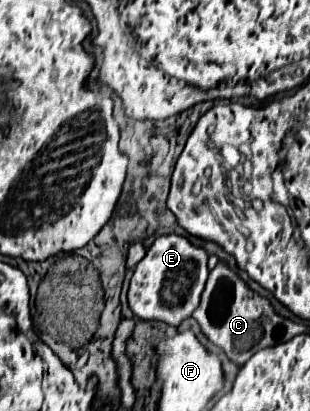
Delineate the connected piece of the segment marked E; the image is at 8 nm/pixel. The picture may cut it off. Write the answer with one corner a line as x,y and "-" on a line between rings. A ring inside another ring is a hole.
176,233
156,237
156,241
146,251
146,257
136,265
134,275
130,279
130,309
136,317
142,319
158,319
170,325
180,325
198,307
200,293
208,277
206,263
208,253
202,247
190,243
186,237

